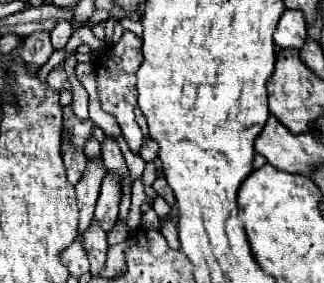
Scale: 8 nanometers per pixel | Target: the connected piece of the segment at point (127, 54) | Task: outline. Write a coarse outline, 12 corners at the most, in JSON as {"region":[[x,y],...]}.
{"region":[[125,31],[95,65],[101,109],[115,117],[133,153],[135,73],[141,41]]}

